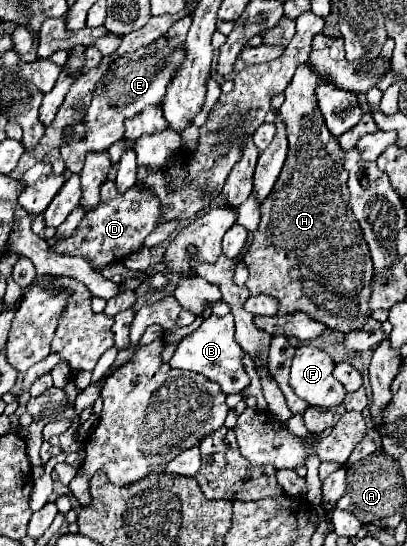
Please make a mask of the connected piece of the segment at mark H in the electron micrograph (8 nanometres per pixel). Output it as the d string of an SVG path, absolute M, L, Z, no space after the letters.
M301 64L285 90L285 102L279 110L281 118L287 124L289 154L285 166L273 186L273 192L261 202L261 222L253 236L253 244L245 256L245 266L249 270L247 288L251 296L269 294L279 300L277 316L287 316L293 312L305 312L313 320L325 324L329 330L349 334L363 330L371 316L369 298L371 298L371 280L373 280L373 262L369 256L369 246L363 238L361 226L357 224L349 208L349 174L343 168L345 152L341 150L335 136L329 134L321 110L317 108L315 88L319 78Z

